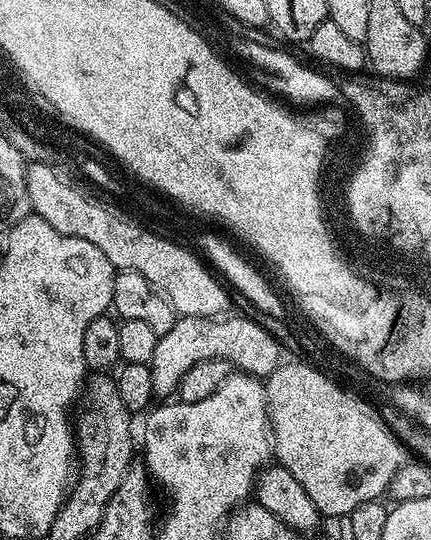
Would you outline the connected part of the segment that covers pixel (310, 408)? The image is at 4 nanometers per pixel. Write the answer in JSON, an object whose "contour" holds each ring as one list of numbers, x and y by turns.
{"contour":[[280,363,265,380,265,415,271,429,273,456,293,474,293,478,297,478,297,482,301,482,305,494,313,498,324,517,346,518,351,515,353,506,378,500,390,489,391,479,405,462,405,452,398,438,388,430,382,415,366,399,340,386,330,375,311,364,297,363,301,364]]}

